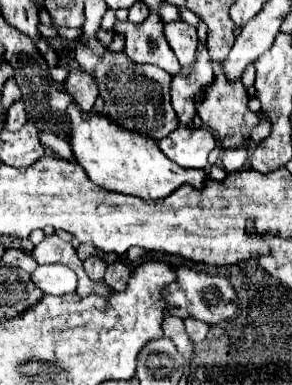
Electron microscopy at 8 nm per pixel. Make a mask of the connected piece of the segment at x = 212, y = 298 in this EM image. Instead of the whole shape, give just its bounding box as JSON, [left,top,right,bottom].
[162,267,236,325]

